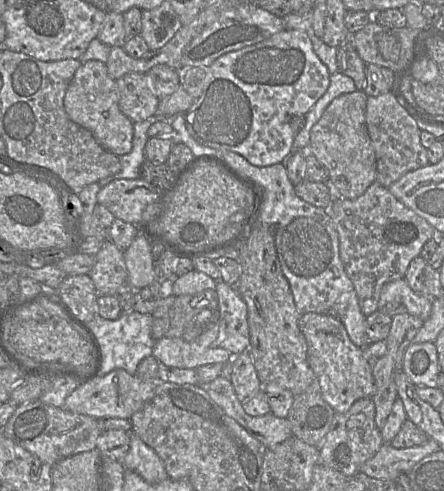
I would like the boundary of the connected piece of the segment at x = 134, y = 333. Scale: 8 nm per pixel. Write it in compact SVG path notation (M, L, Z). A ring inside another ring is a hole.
M135 310L123 312L117 320L96 317L88 322L101 348L100 376L114 369L124 369L129 374L136 374L139 363L153 354L155 341L151 337L152 322L152 314L143 314Z

